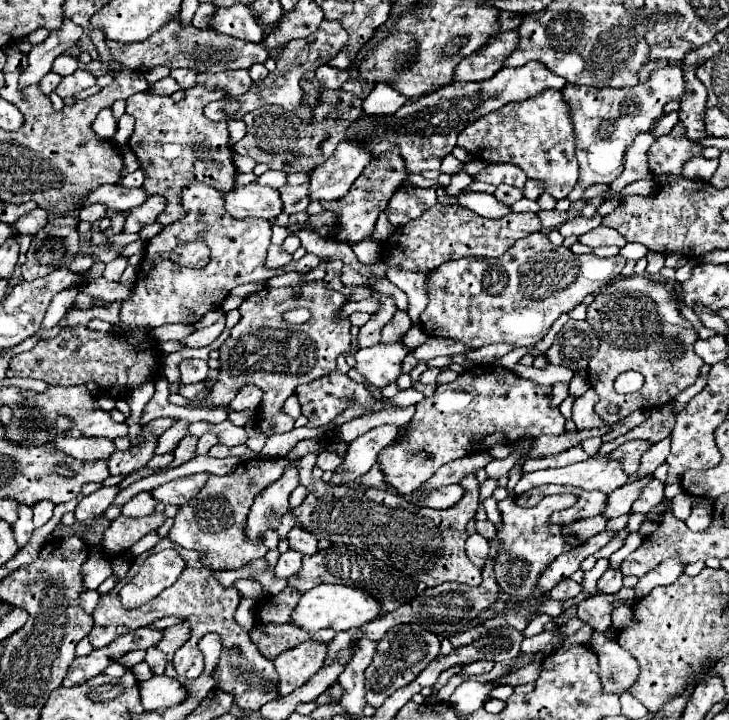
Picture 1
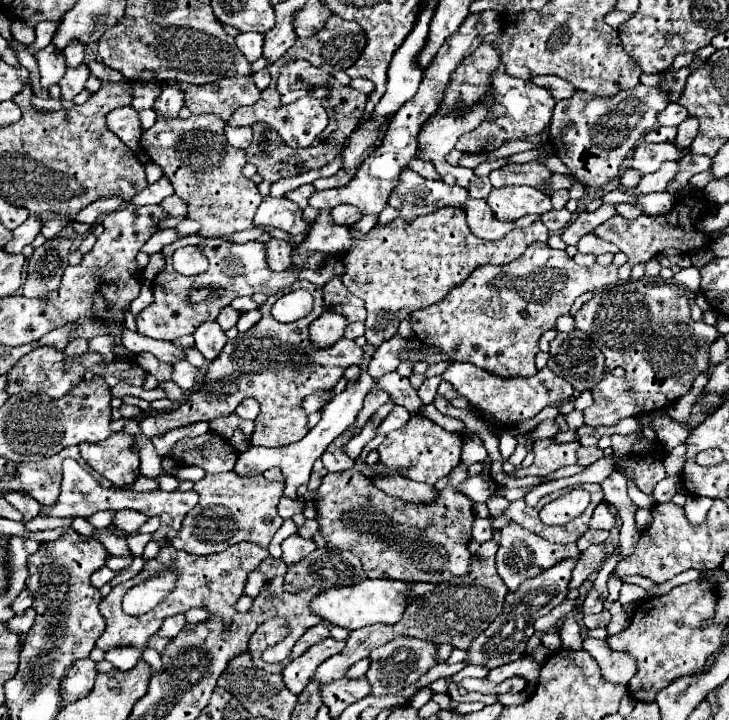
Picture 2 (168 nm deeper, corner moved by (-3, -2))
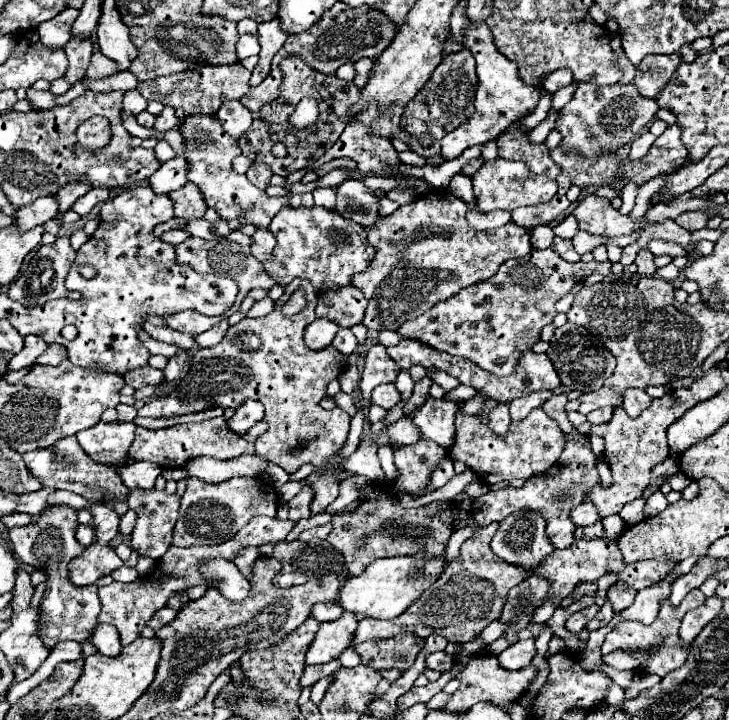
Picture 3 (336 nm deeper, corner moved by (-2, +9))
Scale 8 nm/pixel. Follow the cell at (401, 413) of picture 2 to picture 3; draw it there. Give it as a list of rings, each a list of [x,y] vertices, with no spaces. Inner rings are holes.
[[[382,384],[372,392],[372,404],[378,404],[386,410],[390,410],[400,400],[400,392],[394,388],[394,384]]]

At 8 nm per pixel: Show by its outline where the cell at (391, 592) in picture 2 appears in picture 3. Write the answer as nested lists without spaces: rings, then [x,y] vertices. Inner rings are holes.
[[[400,556],[400,558],[382,558],[372,562],[362,574],[350,576],[338,594],[338,604],[356,614],[358,618],[396,618],[400,616],[420,594],[434,584],[434,580],[444,570],[444,556],[440,558],[424,558],[416,556]]]

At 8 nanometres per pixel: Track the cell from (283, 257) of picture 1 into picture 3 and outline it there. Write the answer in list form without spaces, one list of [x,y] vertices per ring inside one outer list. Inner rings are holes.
[[[258,228],[256,234],[252,236],[252,256],[256,256],[260,262],[266,262],[272,258],[272,250],[276,246],[276,236],[270,230]]]

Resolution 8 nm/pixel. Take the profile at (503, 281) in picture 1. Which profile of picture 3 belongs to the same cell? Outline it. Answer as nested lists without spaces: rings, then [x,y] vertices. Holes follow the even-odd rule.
[[[534,248],[528,256],[506,260],[492,280],[468,286],[456,296],[438,302],[416,320],[402,324],[398,332],[402,338],[416,338],[452,356],[470,358],[496,376],[508,376],[516,372],[520,356],[540,340],[540,330],[554,320],[554,304],[586,276],[608,276],[610,268],[612,264],[608,260],[566,262],[552,248]]]

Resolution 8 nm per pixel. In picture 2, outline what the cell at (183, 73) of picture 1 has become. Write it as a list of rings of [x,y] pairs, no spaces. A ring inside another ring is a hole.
[[[175,81],[173,83],[165,83],[161,95],[155,99],[155,105],[153,105],[157,117],[165,117],[165,119],[167,117],[177,117],[181,107],[183,107],[181,91],[179,91],[177,83]]]

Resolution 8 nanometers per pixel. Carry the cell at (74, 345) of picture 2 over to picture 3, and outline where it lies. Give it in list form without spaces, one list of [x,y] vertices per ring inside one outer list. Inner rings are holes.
[[[50,344],[48,350],[36,360],[38,364],[52,364],[52,366],[58,366],[64,358],[68,358],[66,354],[66,348],[62,344]]]

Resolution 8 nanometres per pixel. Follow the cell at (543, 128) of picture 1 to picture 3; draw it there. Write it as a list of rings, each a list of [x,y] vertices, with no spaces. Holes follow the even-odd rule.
[[[474,24],[470,30],[464,30],[464,46],[476,58],[476,72],[478,72],[478,90],[476,90],[476,110],[474,114],[460,124],[456,130],[448,132],[442,138],[442,156],[444,160],[460,156],[466,148],[474,144],[484,144],[498,138],[516,118],[524,118],[534,112],[538,106],[544,90],[534,88],[520,80],[520,72],[512,60],[498,52],[496,44],[492,42],[492,32],[486,24]]]

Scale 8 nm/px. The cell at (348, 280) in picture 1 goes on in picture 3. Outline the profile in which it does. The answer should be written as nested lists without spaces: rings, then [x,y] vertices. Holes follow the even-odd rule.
[[[432,190],[428,194],[418,196],[418,200],[400,206],[394,214],[380,216],[380,220],[374,226],[366,228],[368,244],[376,248],[376,256],[364,272],[352,276],[352,284],[360,288],[368,300],[368,308],[362,322],[368,330],[398,330],[400,324],[414,320],[416,316],[432,308],[436,302],[456,294],[460,288],[488,280],[508,258],[520,258],[532,250],[532,230],[518,226],[516,222],[508,222],[496,230],[478,232],[468,226],[466,210],[468,206],[462,200],[458,200],[450,190]]]

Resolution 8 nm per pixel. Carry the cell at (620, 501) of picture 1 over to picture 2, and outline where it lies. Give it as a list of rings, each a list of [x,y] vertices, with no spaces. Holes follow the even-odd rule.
[[[601,503],[593,511],[593,517],[589,521],[589,529],[605,529],[605,531],[609,531],[611,527],[615,527],[615,517],[609,513],[607,503]]]

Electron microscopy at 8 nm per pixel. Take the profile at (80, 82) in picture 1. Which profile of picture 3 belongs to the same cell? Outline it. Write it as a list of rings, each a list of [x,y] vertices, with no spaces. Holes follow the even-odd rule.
[[[70,38],[68,44],[64,46],[64,52],[66,52],[68,62],[70,62],[68,72],[64,74],[64,80],[68,80],[68,84],[74,84],[86,76],[88,60],[92,56],[92,42],[90,42],[90,38],[88,40]]]

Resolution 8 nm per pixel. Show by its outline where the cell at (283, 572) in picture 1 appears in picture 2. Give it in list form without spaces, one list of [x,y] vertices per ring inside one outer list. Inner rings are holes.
[[[291,535],[289,539],[283,541],[281,547],[283,547],[281,559],[283,559],[287,565],[295,563],[297,559],[303,559],[305,555],[309,555],[311,551],[317,549],[317,545],[315,545],[313,539],[303,539],[301,535]]]

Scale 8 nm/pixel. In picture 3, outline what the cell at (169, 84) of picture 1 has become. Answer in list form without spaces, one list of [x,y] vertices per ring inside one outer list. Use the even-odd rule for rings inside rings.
[[[118,72],[110,78],[104,78],[98,82],[84,78],[84,82],[90,86],[90,90],[96,90],[96,92],[112,92],[112,90],[128,92],[128,90],[134,90],[138,86],[138,78],[132,76],[132,72]]]

